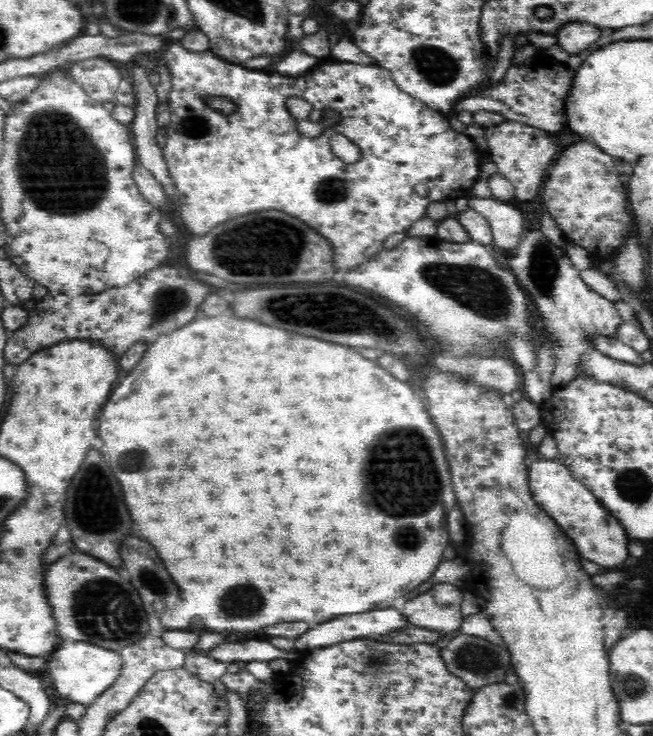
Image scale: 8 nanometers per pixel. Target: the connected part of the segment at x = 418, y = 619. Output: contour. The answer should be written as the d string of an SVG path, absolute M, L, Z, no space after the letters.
M433 583L428 592L399 602L406 617L406 626L424 627L438 634L454 635L465 616L461 613L465 601L462 591L450 583Z

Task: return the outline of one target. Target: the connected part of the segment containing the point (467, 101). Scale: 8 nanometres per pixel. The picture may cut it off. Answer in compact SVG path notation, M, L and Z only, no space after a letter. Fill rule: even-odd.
M534 55L526 64L512 64L503 79L494 87L485 87L479 95L466 97L453 105L456 113L466 110L475 113L486 109L488 112L500 113L508 121L527 124L541 128L553 137L564 129L562 102L569 97L575 71L555 59L542 59Z

